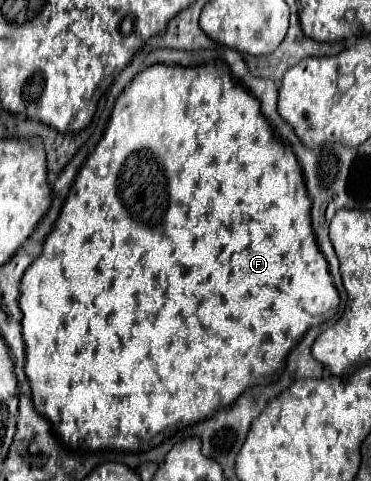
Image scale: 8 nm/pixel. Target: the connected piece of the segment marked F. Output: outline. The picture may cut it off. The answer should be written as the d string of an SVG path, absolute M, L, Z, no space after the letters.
M154 63L150 67L146 67L144 71L140 71L132 83L120 93L120 97L114 103L112 115L108 119L108 125L104 129L102 139L98 141L94 153L88 157L88 161L84 163L84 167L78 171L78 177L74 181L74 185L70 187L68 199L60 211L60 217L56 219L56 225L52 229L52 233L48 235L42 255L26 269L24 277L22 277L22 287L20 287L20 309L22 309L22 339L26 345L26 375L30 381L30 389L32 389L32 401L34 401L34 409L52 425L52 429L60 435L60 439L74 451L78 449L134 449L134 451L148 451L152 447L152 441L158 433L166 431L166 429L178 429L178 427L186 427L192 423L198 423L202 419L208 419L210 415L214 415L216 411L220 411L222 407L232 405L248 387L258 385L258 383L270 383L272 379L276 379L276 375L282 371L284 367L284 359L286 355L292 351L292 347L302 339L302 335L312 327L312 325L320 325L324 321L328 321L330 317L336 315L338 305L340 305L340 295L330 279L328 273L328 263L322 255L322 251L316 245L316 237L310 225L310 197L304 185L304 177L300 171L300 165L296 161L296 155L290 147L290 143L286 139L282 139L272 127L270 123L264 119L262 111L260 111L260 103L258 99L250 97L246 93L246 89L238 83L232 81L232 75L228 71L226 65L222 63L206 63L206 65L198 65L198 67L180 67L180 65L164 65L164 63Z

